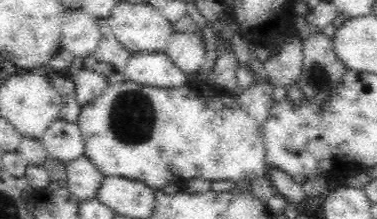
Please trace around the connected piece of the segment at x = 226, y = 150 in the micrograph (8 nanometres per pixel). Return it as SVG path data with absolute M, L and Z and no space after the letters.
M269 80L240 89L238 98L206 94L186 82L176 88L156 88L134 81L111 84L103 95L82 110L77 124L85 144L85 156L104 174L126 177L149 184L160 190L168 184L183 184L192 178L208 182L252 182L266 176L265 154L262 146L262 122L267 101L272 98L273 84Z

